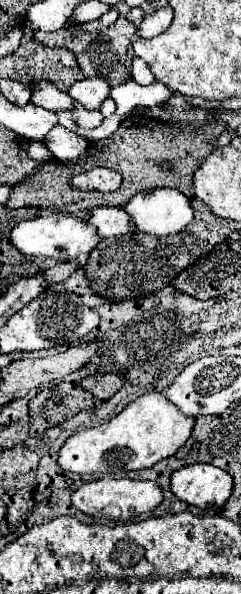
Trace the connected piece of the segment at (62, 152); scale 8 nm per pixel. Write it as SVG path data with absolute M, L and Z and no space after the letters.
M60 124L48 132L48 138L44 138L44 142L58 160L74 160L88 152L90 146L90 142L84 136L70 132Z

